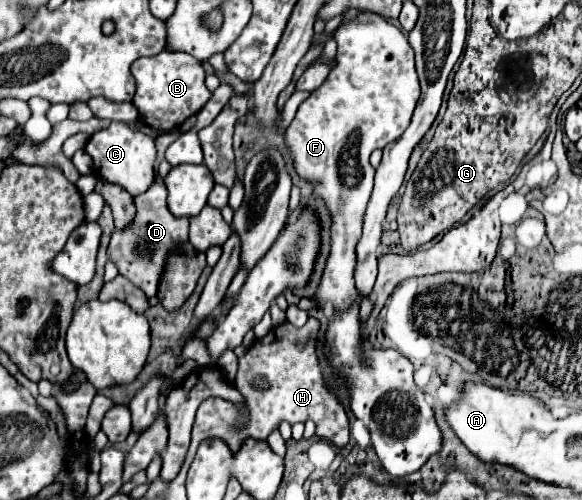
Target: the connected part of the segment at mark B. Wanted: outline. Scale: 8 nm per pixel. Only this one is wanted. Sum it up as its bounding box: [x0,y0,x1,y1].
[132,50,212,132]

